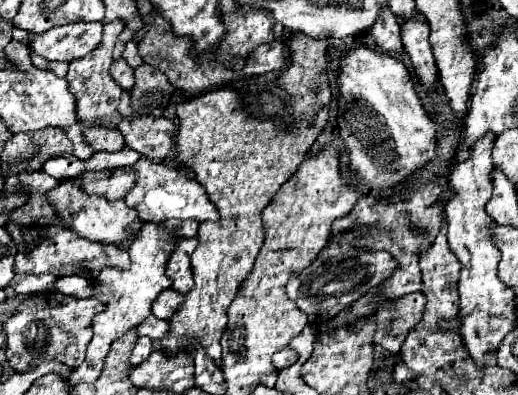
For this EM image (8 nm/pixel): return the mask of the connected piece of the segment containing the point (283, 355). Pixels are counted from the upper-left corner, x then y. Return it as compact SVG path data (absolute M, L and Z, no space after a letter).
M286 347L286 349L278 351L278 353L272 357L274 367L276 367L278 371L280 371L280 369L284 369L284 367L288 367L288 365L292 365L296 359L298 359L298 353L296 353L296 351L292 351L290 347Z

